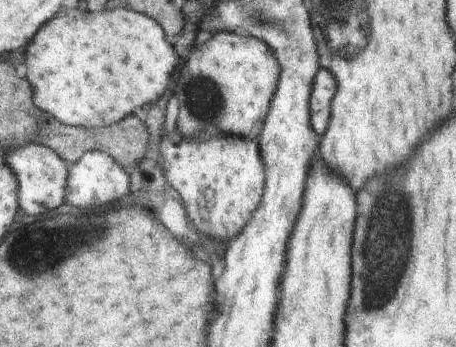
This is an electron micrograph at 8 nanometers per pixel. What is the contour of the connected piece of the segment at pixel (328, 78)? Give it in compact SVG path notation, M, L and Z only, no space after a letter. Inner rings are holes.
M320 68L314 78L310 96L310 125L319 136L327 130L331 101L336 92L337 81L334 76L327 69Z

